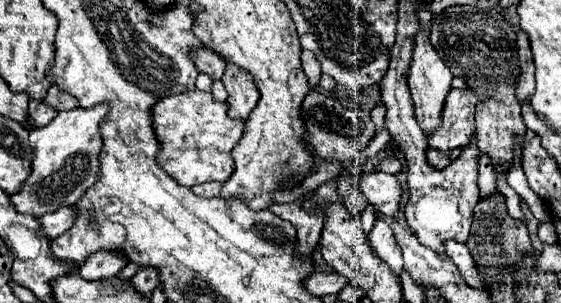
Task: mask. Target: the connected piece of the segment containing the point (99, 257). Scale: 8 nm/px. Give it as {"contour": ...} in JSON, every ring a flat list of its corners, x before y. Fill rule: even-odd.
{"contour":[[99,250,93,252,83,266,79,268,79,276,85,280,99,280,99,278,111,278,121,272,121,268,127,264,127,256,113,252,113,250]]}

